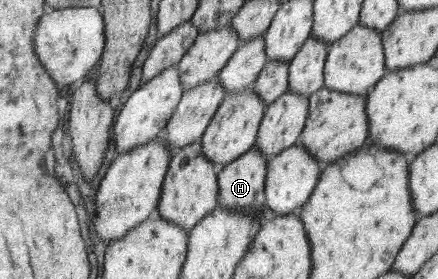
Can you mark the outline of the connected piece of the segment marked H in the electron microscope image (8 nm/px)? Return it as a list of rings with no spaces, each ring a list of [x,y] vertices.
[[[258,147],[232,161],[218,174],[219,205],[227,210],[251,210],[261,214],[266,203],[268,161]]]

